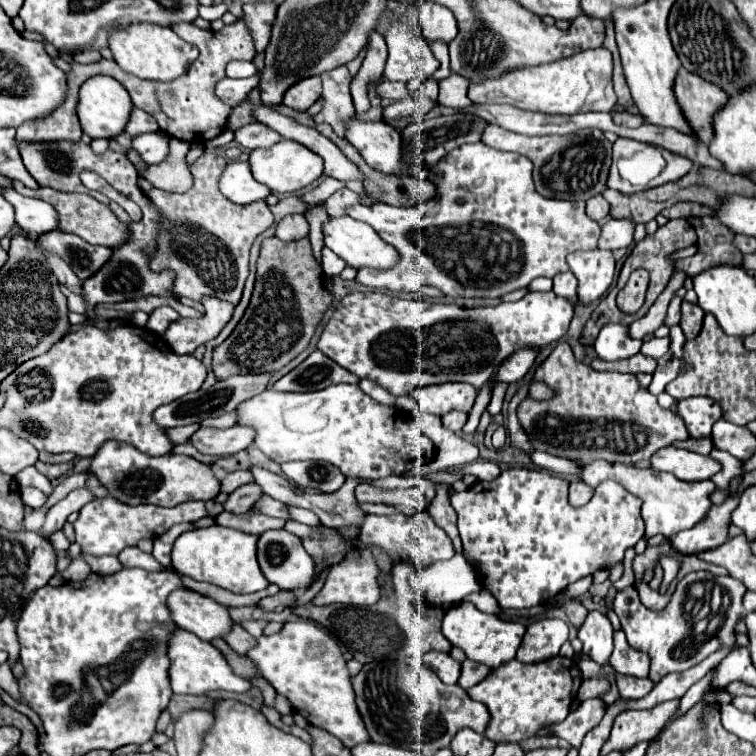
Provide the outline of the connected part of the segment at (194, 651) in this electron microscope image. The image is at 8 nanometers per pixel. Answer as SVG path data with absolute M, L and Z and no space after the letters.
M176 627L168 647L170 655L170 681L174 679L174 693L178 695L208 695L210 691L232 691L244 693L250 689L250 683L232 673L222 653L208 641L198 639L196 635Z

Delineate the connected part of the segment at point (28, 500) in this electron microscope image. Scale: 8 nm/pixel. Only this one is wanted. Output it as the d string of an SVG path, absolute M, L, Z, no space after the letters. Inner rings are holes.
M22 489L20 495L24 497L24 503L28 507L32 507L32 509L40 509L47 499L46 495L42 491L38 491L38 489Z

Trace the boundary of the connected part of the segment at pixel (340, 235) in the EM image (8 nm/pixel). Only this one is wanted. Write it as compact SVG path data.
M348 215L346 217L332 217L324 225L324 243L354 269L370 267L370 269L378 269L378 271L388 271L388 269L396 267L396 263L400 261L400 253L390 243L384 243L370 225L356 221Z

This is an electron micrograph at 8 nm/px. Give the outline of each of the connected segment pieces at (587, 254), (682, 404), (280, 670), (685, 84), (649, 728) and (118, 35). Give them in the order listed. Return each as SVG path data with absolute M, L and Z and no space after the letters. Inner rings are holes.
M576 251L568 255L570 271L578 279L578 299L584 303L600 299L614 281L614 255L610 251Z
M688 397L676 401L676 413L686 423L690 437L708 437L712 425L722 417L722 409L714 399Z
M298 619L298 621L290 621L284 623L284 627L270 637L260 637L256 647L252 651L248 651L248 657L256 663L260 675L276 689L276 693L284 695L296 713L300 713L310 725L314 727L322 727L324 731L332 733L334 737L338 737L346 747L354 747L358 743L364 743L370 739L364 721L360 719L356 701L354 701L354 689L352 689L352 681L350 681L350 673L346 669L346 661L342 657L342 651L338 647L338 643L324 633L318 625L314 625L308 619Z
M680 69L678 71L678 77L676 77L676 83L674 83L674 93L676 93L676 99L688 119L688 123L692 125L694 133L700 137L702 143L712 143L712 119L716 117L716 111L720 111L720 107L724 107L724 103L728 101L728 95L692 75L690 71L684 71Z
M672 699L644 711L634 711L634 709L622 711L614 719L612 733L604 743L600 755L606 755L610 751L624 751L640 741L654 739L660 733L660 729L676 715L678 707L680 699Z
M138 23L124 31L116 31L110 37L110 51L114 55L114 61L130 75L136 75L140 79L150 81L170 81L178 79L188 71L190 59L198 57L198 51L194 45L182 41L170 27L150 25L150 23Z

